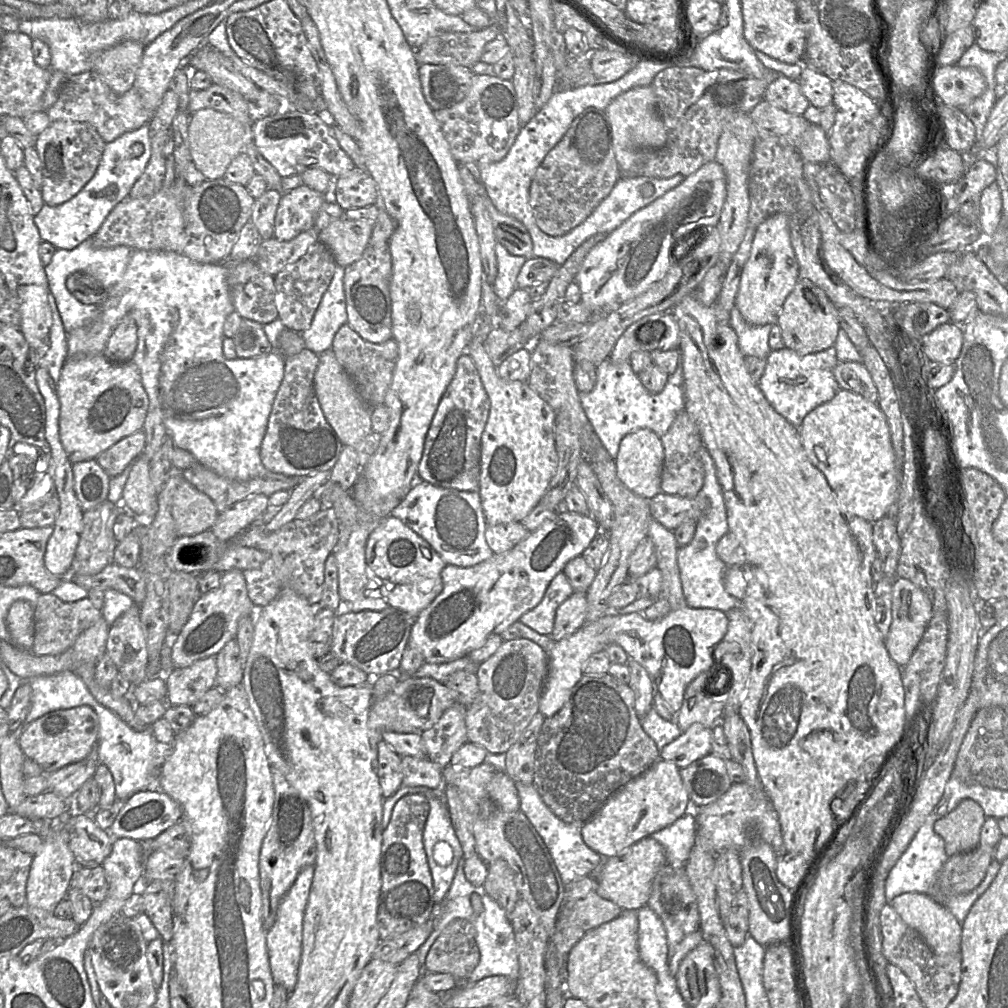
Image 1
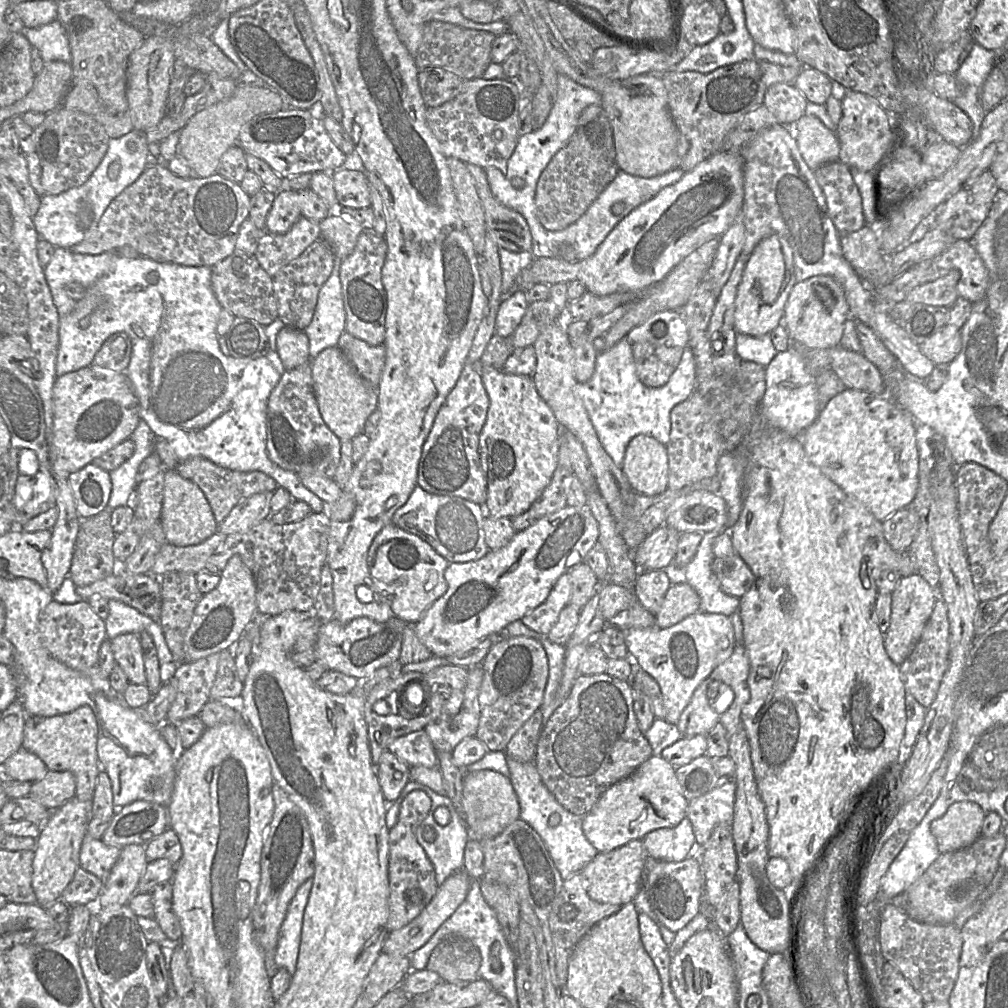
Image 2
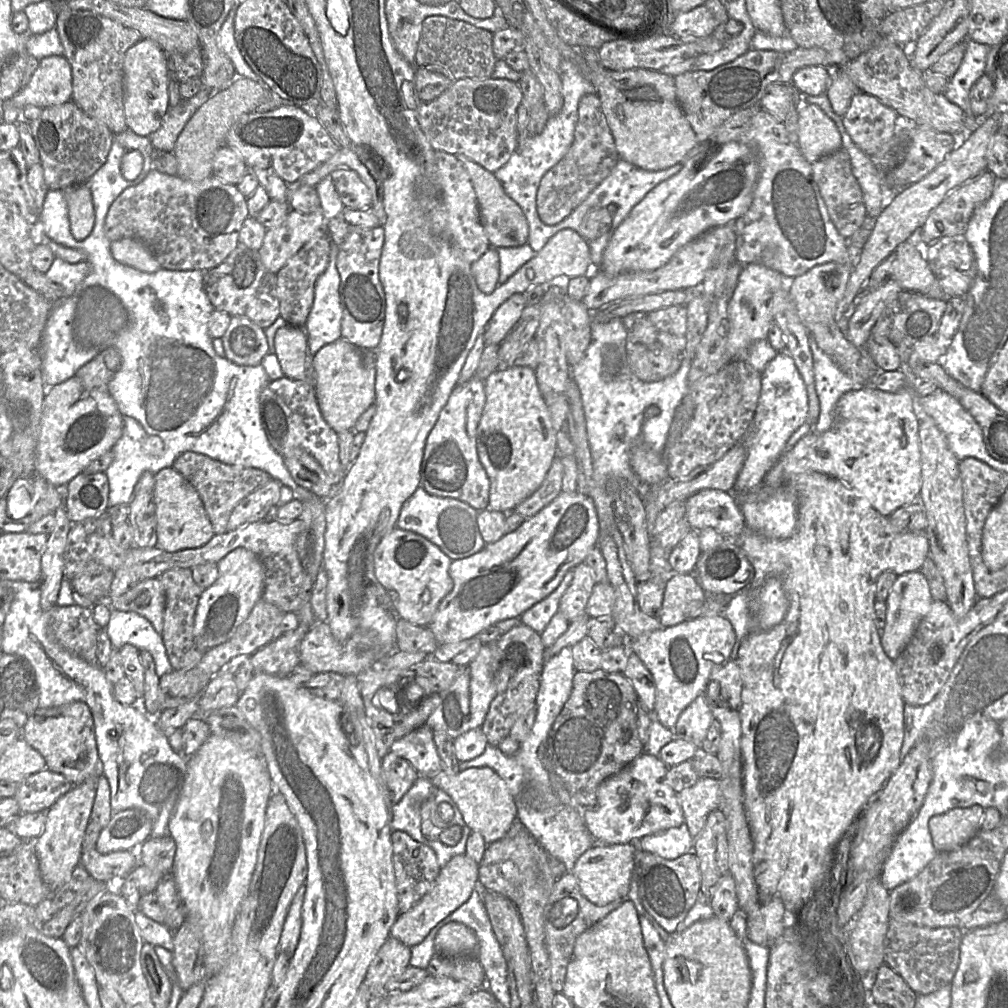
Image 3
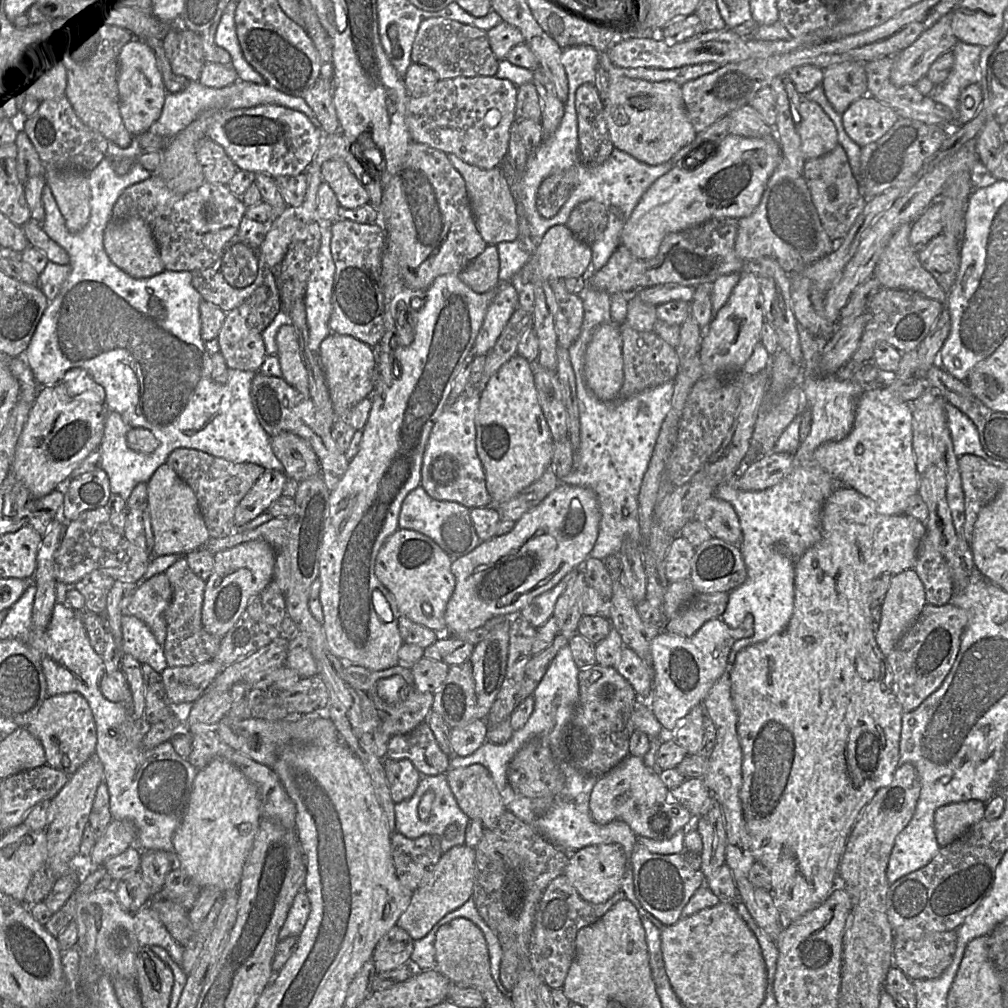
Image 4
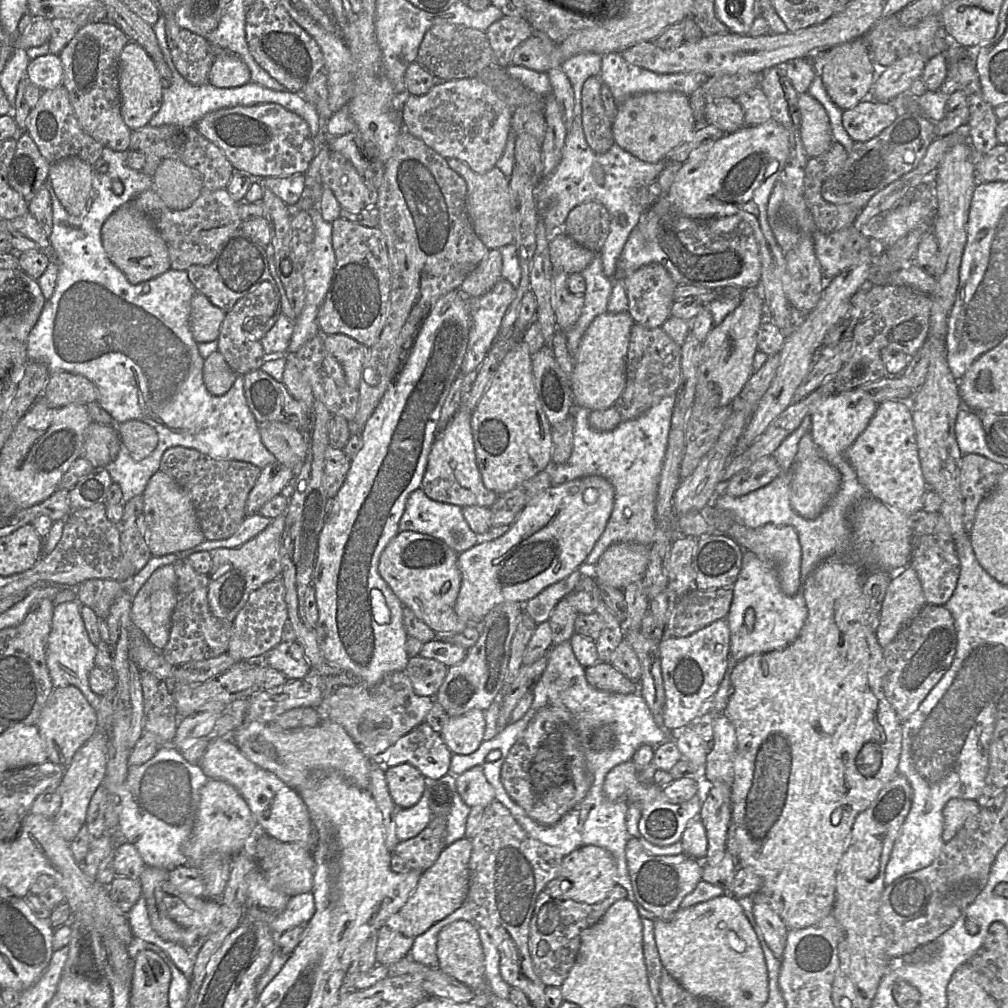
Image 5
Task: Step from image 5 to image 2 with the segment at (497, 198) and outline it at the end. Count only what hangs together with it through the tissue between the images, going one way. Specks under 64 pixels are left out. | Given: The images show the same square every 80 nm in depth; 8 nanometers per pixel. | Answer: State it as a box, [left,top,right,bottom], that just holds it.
[466,164,532,253]

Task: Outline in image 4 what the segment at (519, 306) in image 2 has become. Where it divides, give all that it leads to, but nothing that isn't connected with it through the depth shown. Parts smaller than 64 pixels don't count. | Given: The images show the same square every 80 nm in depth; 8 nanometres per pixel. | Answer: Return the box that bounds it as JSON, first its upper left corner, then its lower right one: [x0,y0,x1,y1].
[472,283,518,356]

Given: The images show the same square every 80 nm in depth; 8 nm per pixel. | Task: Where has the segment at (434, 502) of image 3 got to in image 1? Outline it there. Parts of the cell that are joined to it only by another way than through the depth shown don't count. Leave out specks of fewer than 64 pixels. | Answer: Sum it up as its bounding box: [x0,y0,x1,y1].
[391,480,494,567]

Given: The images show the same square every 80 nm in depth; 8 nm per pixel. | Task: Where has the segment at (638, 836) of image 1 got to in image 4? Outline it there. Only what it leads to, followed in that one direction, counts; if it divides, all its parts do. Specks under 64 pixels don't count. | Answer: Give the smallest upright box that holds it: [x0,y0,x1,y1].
[589,755,694,840]

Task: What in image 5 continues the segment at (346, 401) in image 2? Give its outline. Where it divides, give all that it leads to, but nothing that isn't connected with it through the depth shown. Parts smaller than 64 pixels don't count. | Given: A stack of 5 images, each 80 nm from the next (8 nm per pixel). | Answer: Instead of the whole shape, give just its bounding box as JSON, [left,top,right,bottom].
[324,334,370,389]

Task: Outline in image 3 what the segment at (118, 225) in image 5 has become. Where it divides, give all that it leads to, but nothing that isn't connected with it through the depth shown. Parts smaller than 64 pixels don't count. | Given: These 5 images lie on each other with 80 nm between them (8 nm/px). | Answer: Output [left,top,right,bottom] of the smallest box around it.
[110,239,162,273]

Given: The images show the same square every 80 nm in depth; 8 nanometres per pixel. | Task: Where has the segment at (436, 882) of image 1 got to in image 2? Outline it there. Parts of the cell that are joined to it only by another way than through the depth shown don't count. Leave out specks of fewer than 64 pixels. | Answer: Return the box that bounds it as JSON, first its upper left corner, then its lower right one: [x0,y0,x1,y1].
[386,781,471,886]

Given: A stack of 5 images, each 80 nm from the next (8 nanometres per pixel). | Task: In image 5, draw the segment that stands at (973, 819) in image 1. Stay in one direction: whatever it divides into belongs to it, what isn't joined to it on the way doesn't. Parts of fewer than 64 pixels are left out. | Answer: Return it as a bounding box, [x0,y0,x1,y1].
[942,799,980,843]

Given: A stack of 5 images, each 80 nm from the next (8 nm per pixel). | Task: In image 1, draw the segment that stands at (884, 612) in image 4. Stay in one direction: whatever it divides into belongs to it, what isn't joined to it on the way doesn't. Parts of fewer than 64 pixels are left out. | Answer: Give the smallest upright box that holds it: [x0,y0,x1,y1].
[885,578,933,667]

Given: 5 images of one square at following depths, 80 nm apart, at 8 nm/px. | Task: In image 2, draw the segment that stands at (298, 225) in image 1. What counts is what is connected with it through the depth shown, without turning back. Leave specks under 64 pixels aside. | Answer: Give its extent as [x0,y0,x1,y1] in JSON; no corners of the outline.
[266,188,302,234]

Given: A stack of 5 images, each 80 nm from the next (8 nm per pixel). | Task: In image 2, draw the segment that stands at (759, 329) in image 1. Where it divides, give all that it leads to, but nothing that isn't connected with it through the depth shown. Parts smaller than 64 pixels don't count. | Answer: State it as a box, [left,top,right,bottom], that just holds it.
[735,333,778,367]

